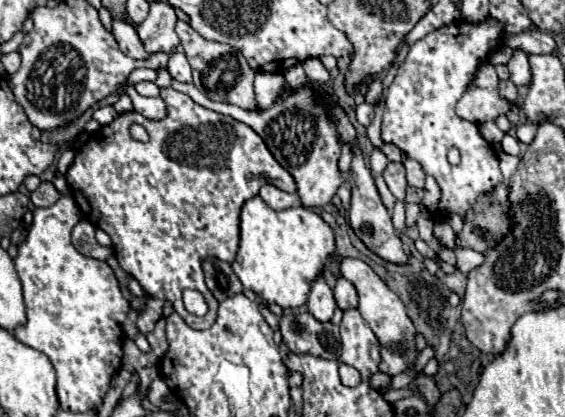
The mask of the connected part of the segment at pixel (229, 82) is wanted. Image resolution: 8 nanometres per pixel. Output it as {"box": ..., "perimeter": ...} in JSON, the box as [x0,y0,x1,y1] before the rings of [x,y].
{"box":[176,20,256,110],"perimeter":[[[178,20],[176,22],[176,34],[182,40],[182,50],[192,66],[192,74],[194,74],[194,86],[204,92],[210,100],[218,100],[218,102],[228,102],[228,104],[236,104],[244,110],[254,110],[256,102],[254,102],[254,70],[248,66],[246,58],[232,46],[228,44],[220,44],[220,42],[208,42],[204,38],[200,38],[200,34],[196,34],[190,24]]]}

